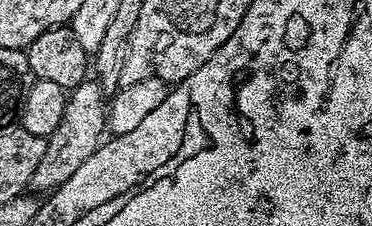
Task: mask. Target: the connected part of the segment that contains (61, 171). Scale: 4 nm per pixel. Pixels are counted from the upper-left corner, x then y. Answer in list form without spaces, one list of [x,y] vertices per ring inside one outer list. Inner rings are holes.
[[[94,79],[81,81],[74,89],[69,90],[60,127],[56,127],[56,131],[52,131],[52,135],[46,138],[44,155],[36,166],[36,175],[32,175],[30,180],[29,188],[35,194],[46,195],[68,183],[73,173],[98,149],[108,129],[107,108],[108,94]]]

